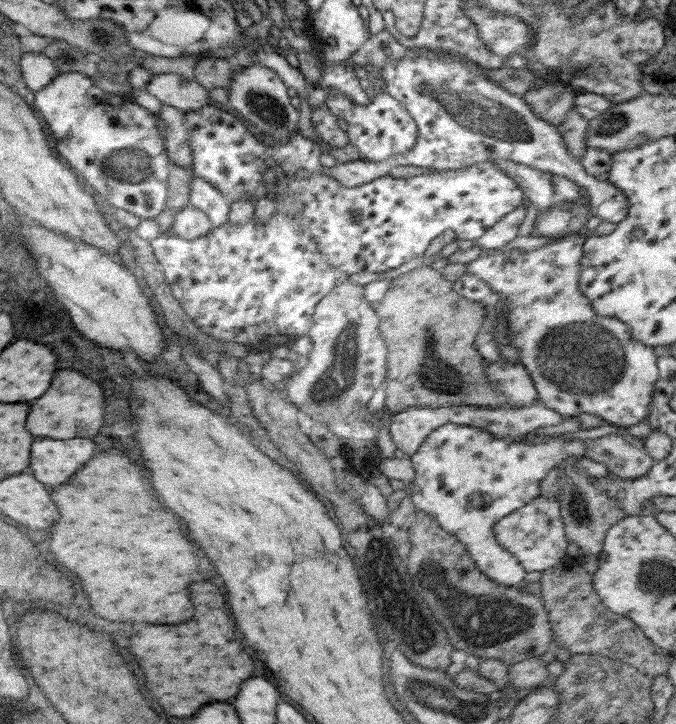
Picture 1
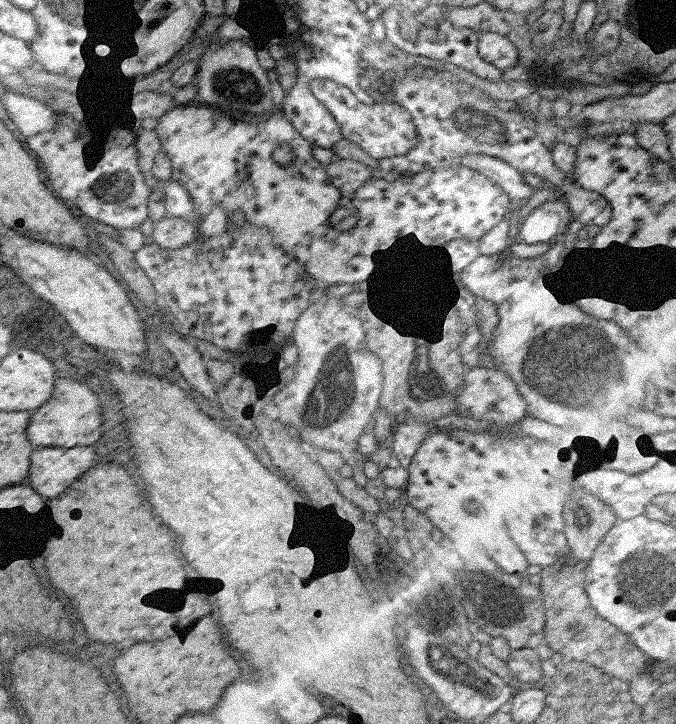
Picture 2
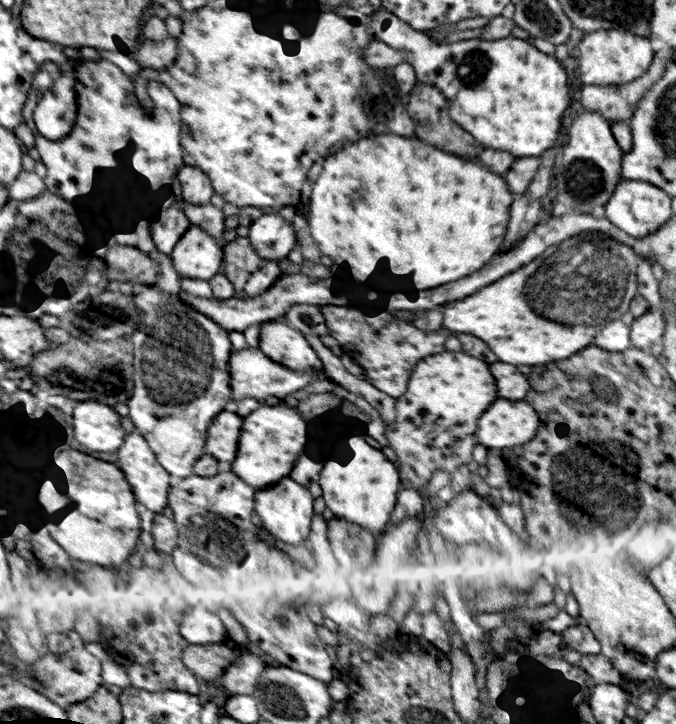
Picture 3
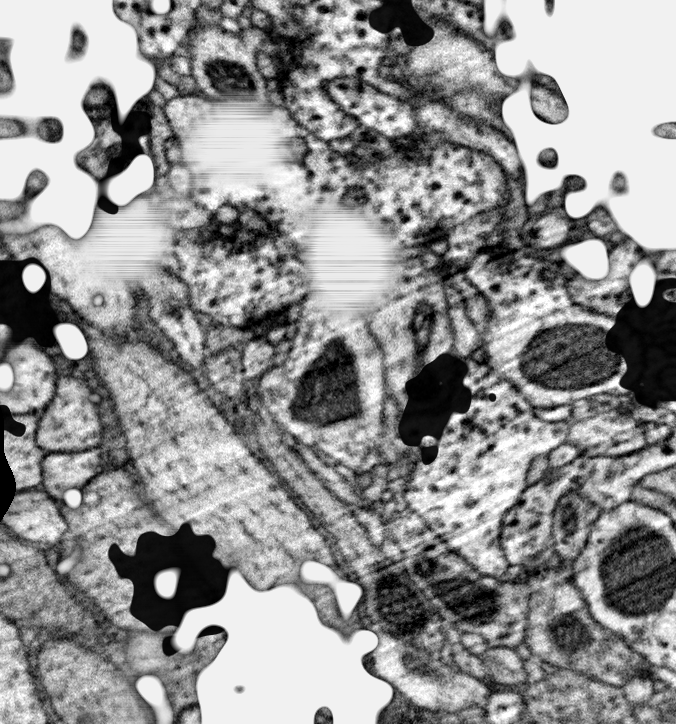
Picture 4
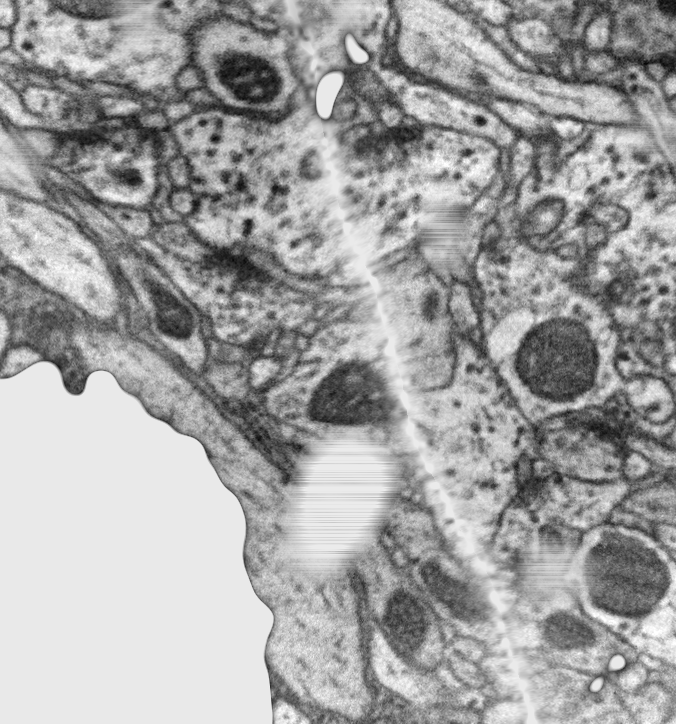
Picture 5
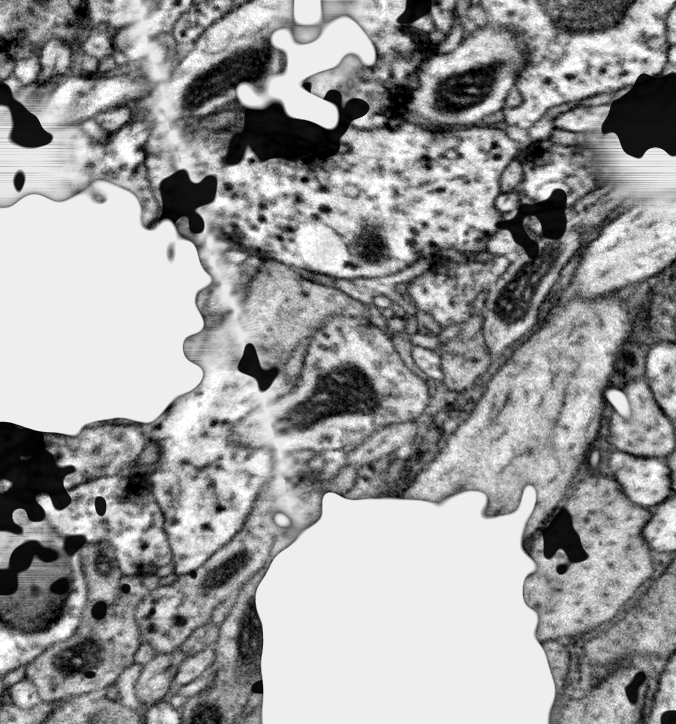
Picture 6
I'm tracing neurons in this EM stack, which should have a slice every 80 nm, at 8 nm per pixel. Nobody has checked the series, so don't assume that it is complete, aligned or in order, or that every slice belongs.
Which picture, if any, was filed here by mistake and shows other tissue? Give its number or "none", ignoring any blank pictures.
3

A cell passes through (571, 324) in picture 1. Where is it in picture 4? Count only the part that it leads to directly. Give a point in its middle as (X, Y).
(563, 355)

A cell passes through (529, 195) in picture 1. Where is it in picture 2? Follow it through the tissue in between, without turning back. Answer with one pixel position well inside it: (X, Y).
(503, 174)

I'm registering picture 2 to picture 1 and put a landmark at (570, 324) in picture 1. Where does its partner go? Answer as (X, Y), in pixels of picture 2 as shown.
(561, 330)

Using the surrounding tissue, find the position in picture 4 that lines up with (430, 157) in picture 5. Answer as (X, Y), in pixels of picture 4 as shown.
(430, 167)

